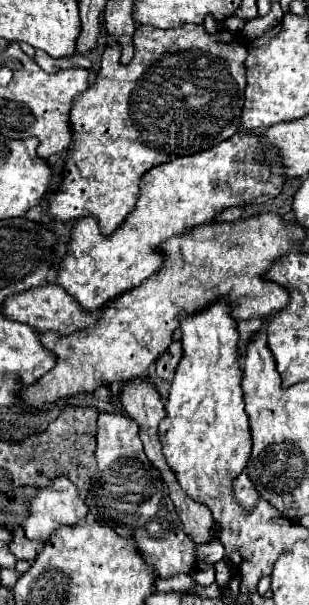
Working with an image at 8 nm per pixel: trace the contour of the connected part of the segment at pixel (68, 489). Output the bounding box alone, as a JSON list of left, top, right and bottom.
[23,478,87,542]

